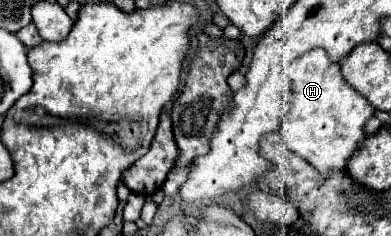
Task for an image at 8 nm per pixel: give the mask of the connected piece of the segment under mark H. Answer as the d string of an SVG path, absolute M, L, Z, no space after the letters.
M324 49L300 55L292 63L284 65L282 73L292 83L288 89L290 109L280 121L282 143L324 175L332 169L346 169L350 155L366 137L364 123L374 115L372 105L344 81L340 65L330 61Z

